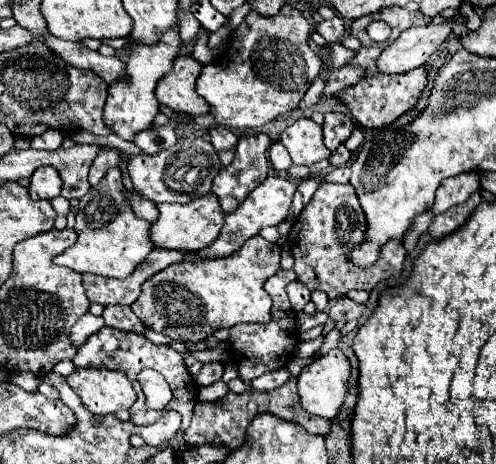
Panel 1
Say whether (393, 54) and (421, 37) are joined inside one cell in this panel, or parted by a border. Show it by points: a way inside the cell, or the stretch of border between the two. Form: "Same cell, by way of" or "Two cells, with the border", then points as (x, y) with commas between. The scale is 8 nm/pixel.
Same cell, by way of (411, 54)

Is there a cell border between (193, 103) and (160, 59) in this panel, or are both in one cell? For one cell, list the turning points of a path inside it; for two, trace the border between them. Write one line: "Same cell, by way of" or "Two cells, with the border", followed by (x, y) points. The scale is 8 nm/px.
Two cells, with the border (160, 105), (155, 96), (156, 85), (167, 72), (171, 71), (175, 58), (178, 58), (180, 55)

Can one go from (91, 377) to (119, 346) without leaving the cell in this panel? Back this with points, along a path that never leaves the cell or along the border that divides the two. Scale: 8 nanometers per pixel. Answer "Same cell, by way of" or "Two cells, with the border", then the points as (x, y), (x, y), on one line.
Two cells, with the border (76, 368), (106, 368), (107, 370), (120, 370), (124, 372), (129, 377), (137, 393), (137, 400), (128, 410)

